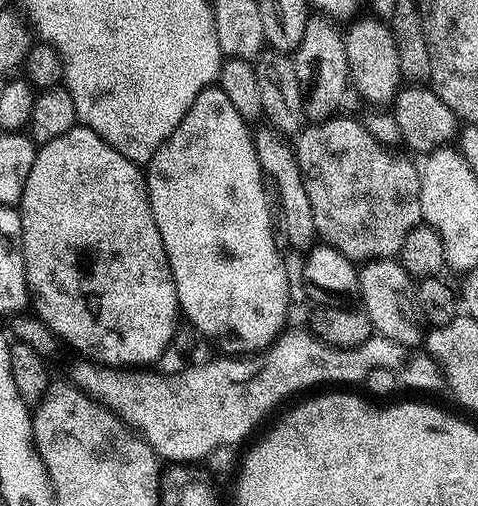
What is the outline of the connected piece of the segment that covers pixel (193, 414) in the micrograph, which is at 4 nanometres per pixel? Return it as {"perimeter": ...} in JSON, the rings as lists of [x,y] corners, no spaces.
{"perimeter":[[[286,329],[272,346],[260,354],[248,356],[217,356],[210,362],[201,362],[198,366],[189,366],[186,370],[177,370],[174,374],[152,374],[149,368],[118,368],[103,366],[84,356],[69,366],[68,381],[76,390],[82,390],[92,402],[108,408],[116,414],[130,430],[144,438],[158,459],[165,458],[169,464],[197,464],[201,458],[208,459],[210,452],[220,446],[236,447],[284,398],[297,394],[300,390],[309,390],[320,382],[357,382],[364,383],[365,378],[375,372],[375,368],[394,370],[400,381],[413,390],[442,389],[443,379],[437,361],[426,354],[424,349],[410,348],[395,340],[387,340],[383,335],[374,333],[363,344],[355,348],[340,350],[321,342],[308,329]]]}

